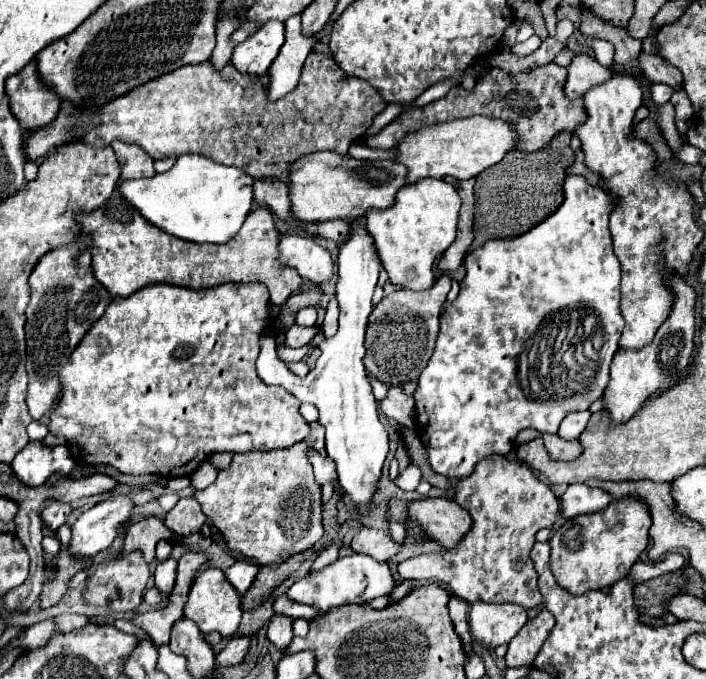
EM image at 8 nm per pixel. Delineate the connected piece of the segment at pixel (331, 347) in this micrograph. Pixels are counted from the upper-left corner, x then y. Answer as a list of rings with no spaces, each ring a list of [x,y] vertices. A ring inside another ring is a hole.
[[[357,218],[347,220],[347,224],[349,224],[349,236],[337,244],[339,248],[337,300],[341,308],[337,334],[319,344],[322,351],[321,358],[305,378],[299,378],[291,370],[287,370],[287,366],[277,358],[275,334],[271,330],[265,330],[261,334],[261,354],[257,358],[257,374],[265,384],[283,386],[299,400],[317,406],[319,424],[325,428],[325,448],[327,454],[337,464],[339,484],[355,508],[365,508],[369,506],[369,502],[377,492],[383,462],[389,450],[387,430],[379,422],[377,400],[371,392],[369,376],[363,366],[365,326],[373,310],[371,298],[381,272],[381,262],[367,228]]]

